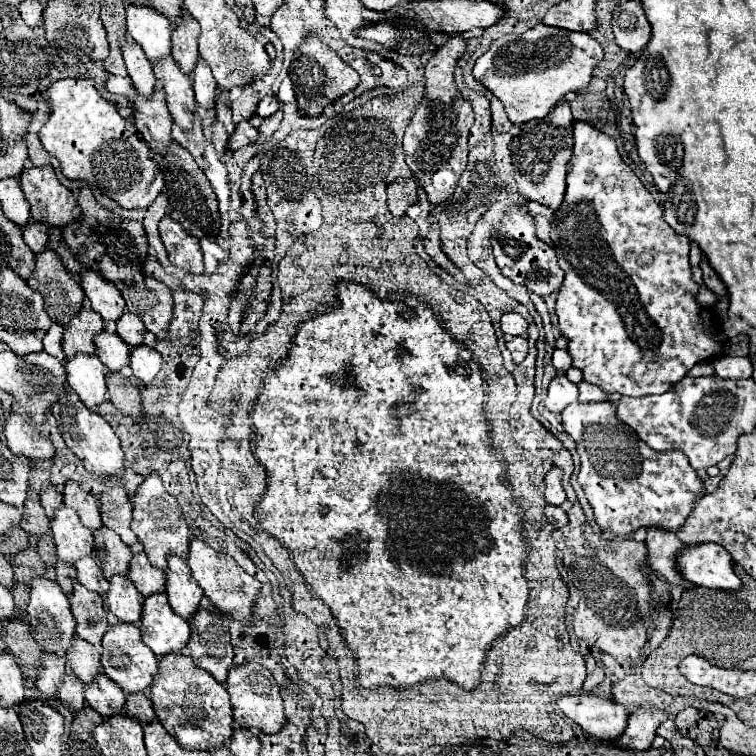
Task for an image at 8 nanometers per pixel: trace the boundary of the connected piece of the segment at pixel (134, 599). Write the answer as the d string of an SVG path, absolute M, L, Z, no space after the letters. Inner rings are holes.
M125 575L109 577L109 591L105 595L109 611L123 623L139 623L143 597Z

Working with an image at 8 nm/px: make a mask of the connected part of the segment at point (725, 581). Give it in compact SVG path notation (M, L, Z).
M717 543L689 545L675 559L677 571L693 585L711 589L739 589L741 579L733 573L733 559Z

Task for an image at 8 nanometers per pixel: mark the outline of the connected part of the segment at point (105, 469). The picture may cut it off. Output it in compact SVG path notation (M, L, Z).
M65 389L59 401L51 407L51 413L59 423L59 431L65 439L65 445L81 459L87 471L91 471L97 477L123 475L123 451L119 445L119 437L113 433L113 429L105 423L101 415L97 415L95 411L89 411L87 407L83 407L83 403L79 403L79 397L75 395L75 391Z

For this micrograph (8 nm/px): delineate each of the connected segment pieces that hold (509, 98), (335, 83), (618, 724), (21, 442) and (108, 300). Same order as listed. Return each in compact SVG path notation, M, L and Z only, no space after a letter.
M535 25L523 35L503 35L477 59L473 77L491 91L505 107L511 123L543 119L567 91L589 85L593 69L603 57L601 45L589 33L567 33L549 25Z
M307 35L299 43L299 47L295 49L293 59L291 59L291 67L289 67L289 77L293 81L299 109L311 117L321 115L329 103L337 101L341 95L355 89L359 83L359 73L355 69L351 69L349 65L345 65L333 53L333 49L327 43L323 43L321 39L317 39L315 35Z
M579 693L561 697L557 705L565 713L565 717L575 721L583 727L585 733L601 741L617 739L627 727L629 711L613 699L597 697L591 693Z
M11 413L7 417L3 425L3 435L5 435L7 447L15 451L15 455L21 453L33 461L51 459L55 455L51 441L45 435L41 435L39 429L31 421L25 421L21 415Z
M83 271L81 273L81 289L91 303L91 309L97 311L105 321L115 321L125 311L123 297L115 283L107 281L99 271Z

